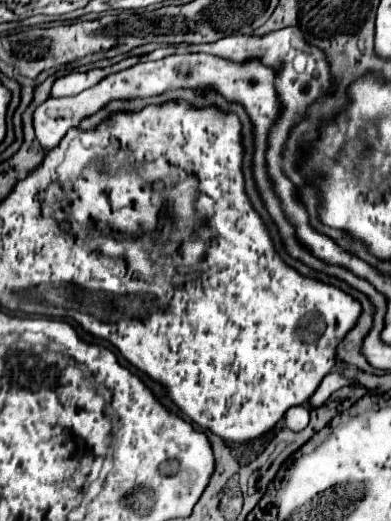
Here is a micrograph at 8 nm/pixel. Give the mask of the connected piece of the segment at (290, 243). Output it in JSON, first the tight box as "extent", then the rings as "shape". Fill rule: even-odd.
{"extent":[34,53,354,285],"shape":[[[186,53],[186,55],[170,55],[164,57],[160,61],[146,61],[146,63],[138,63],[130,69],[124,69],[120,73],[108,75],[104,77],[100,83],[96,83],[94,87],[74,95],[74,97],[60,97],[60,99],[46,99],[42,105],[36,107],[34,111],[34,131],[36,137],[40,141],[40,145],[44,145],[44,149],[52,149],[60,143],[60,139],[66,135],[66,131],[70,127],[78,127],[78,123],[86,117],[96,113],[100,107],[104,107],[108,101],[112,99],[132,99],[132,97],[148,97],[148,95],[160,95],[168,89],[174,87],[202,87],[202,89],[216,89],[218,93],[222,93],[228,101],[238,101],[242,103],[248,113],[252,115],[252,121],[256,125],[256,153],[254,153],[254,179],[262,191],[264,203],[274,219],[274,223],[278,225],[284,245],[288,249],[288,253],[294,259],[300,259],[302,263],[320,269],[324,273],[334,273],[334,277],[340,275],[340,279],[344,277],[344,281],[350,285],[354,283],[354,273],[350,273],[350,269],[342,267],[342,265],[328,265],[322,259],[314,257],[312,251],[304,245],[300,245],[300,241],[294,235],[293,225],[286,219],[282,207],[280,207],[280,199],[274,193],[274,181],[268,175],[268,167],[266,167],[266,149],[268,149],[268,139],[270,139],[270,129],[278,123],[284,107],[282,101],[278,97],[278,91],[274,89],[274,69],[270,69],[270,65],[262,65],[262,61],[244,61],[244,63],[236,63],[236,61],[228,61],[224,57],[216,57],[216,55],[206,55],[206,53]]]}

